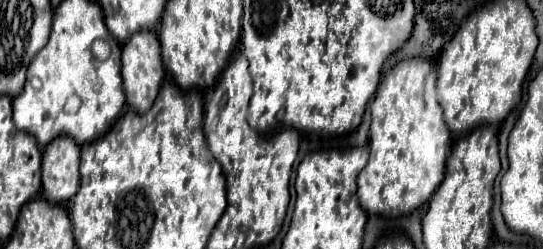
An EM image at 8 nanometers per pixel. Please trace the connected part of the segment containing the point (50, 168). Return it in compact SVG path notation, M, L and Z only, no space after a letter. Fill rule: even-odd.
M58 135L42 153L42 189L52 203L66 203L80 185L80 147L70 135Z

